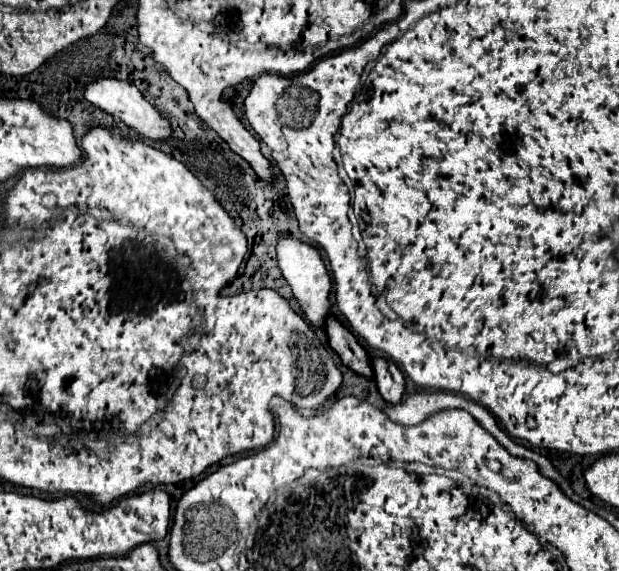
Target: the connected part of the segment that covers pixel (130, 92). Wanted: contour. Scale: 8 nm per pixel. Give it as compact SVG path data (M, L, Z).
M104 77L104 79L94 79L84 87L84 99L90 101L94 107L104 109L106 113L122 119L128 127L136 129L138 133L158 141L158 139L166 139L170 135L170 123L160 117L160 113L142 97L142 93L128 81L120 81L114 77Z

